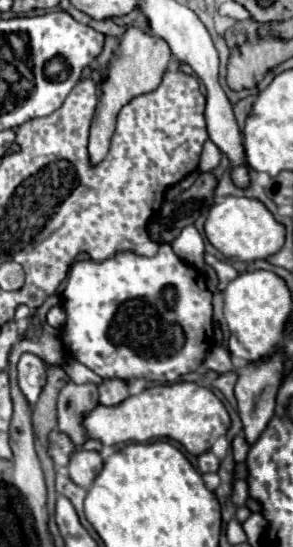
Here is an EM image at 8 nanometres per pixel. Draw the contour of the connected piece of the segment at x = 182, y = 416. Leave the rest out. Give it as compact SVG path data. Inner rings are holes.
M194 382L156 384L136 396L128 396L118 406L98 404L82 418L86 436L90 440L100 440L104 446L122 442L148 442L150 438L170 438L180 442L194 456L210 450L214 440L226 434L228 426L230 416L224 404L214 396L212 390Z

